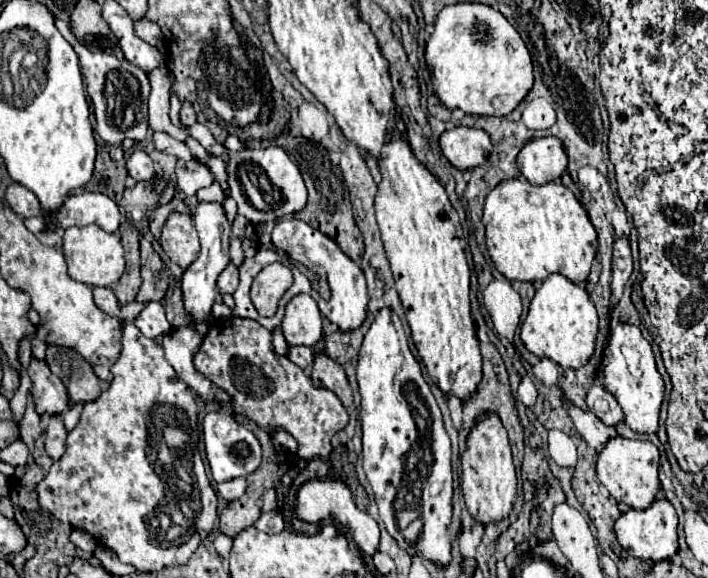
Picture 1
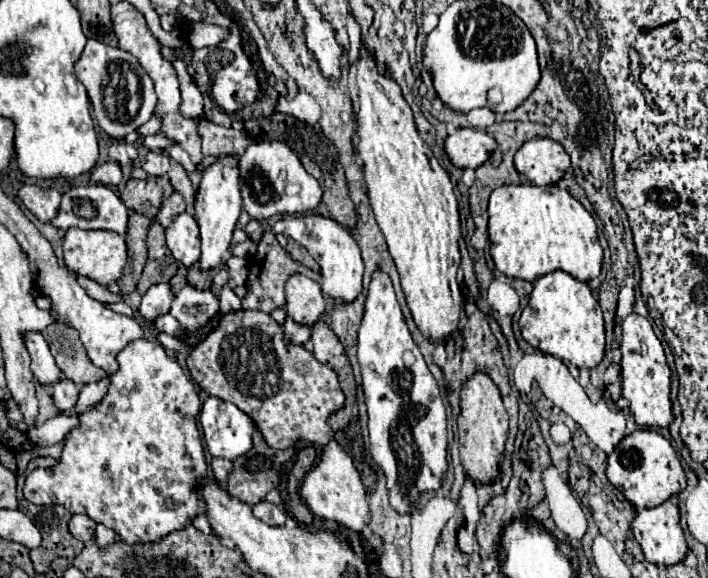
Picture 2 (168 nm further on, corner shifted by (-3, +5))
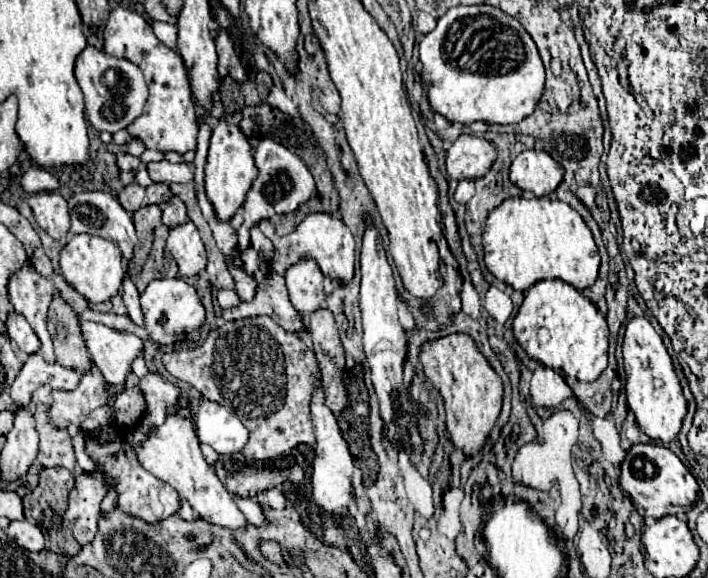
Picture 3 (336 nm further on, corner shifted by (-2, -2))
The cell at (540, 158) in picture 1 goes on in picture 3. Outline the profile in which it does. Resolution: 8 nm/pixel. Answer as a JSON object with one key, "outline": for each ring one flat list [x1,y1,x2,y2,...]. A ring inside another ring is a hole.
{"outline":[[523,151,513,159,509,179,521,191,543,197,557,189,563,179,563,167,545,151]]}

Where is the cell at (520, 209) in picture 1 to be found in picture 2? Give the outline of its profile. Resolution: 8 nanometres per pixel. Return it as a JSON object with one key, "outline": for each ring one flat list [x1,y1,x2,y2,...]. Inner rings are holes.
{"outline":[[504,184,490,194,488,204,490,254,496,268,510,276,534,282,540,276,564,270,580,282,600,274,602,246,592,214,558,184]]}

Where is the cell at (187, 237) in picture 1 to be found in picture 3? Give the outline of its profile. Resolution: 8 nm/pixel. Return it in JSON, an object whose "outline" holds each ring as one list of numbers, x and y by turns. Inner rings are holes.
{"outline":[[191,221,177,225,169,231,167,249,175,257,179,265,179,273,183,277,195,277,207,265,207,253,201,235]]}

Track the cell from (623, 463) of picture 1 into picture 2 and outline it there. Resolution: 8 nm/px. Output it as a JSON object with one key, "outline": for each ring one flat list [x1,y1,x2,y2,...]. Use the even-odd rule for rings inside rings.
{"outline":[[642,430,624,436,620,444,608,454,606,476,614,488,618,488,628,502,636,508,652,508,666,502,670,496,678,494,684,488,684,472,678,462,678,456,670,442,658,432]]}

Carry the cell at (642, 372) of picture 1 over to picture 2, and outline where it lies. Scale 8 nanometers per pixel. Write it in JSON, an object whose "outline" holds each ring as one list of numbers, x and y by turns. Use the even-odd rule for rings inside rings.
{"outline":[[628,314,622,322,622,396,630,404,636,424,648,428,664,428,672,422,670,404,670,368,666,364,664,348,654,334,652,324,640,314]]}

